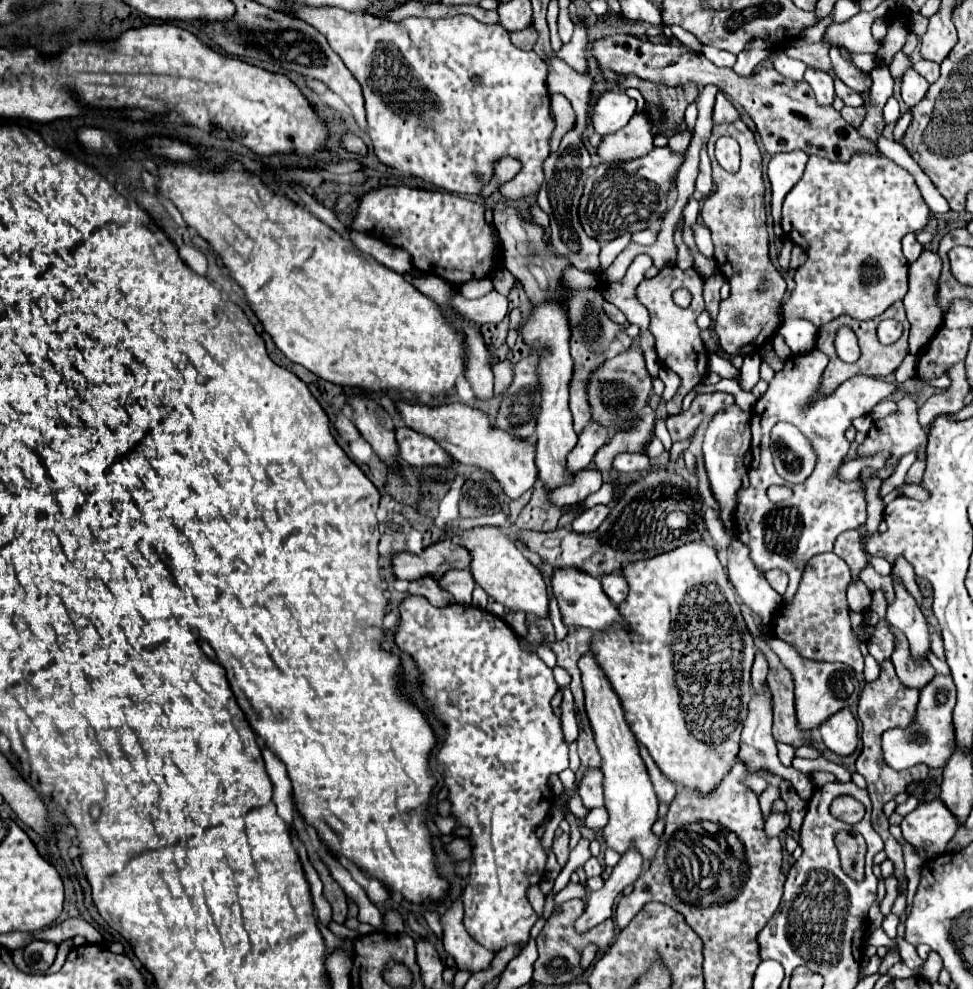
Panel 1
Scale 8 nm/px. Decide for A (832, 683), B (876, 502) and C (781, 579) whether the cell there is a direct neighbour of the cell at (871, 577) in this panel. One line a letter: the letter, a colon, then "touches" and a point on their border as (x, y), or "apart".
A: apart
B: apart
C: apart

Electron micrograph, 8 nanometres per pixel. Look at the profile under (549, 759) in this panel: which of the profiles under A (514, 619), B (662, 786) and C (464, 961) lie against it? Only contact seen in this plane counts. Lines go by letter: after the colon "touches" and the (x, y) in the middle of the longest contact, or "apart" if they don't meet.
A: touches (514, 630)
B: apart
C: touches (469, 933)

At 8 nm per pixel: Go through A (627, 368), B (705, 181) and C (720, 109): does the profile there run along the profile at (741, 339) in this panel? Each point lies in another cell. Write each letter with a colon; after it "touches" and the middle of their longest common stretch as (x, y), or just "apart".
A: apart
B: touches (711, 170)
C: touches (727, 122)

